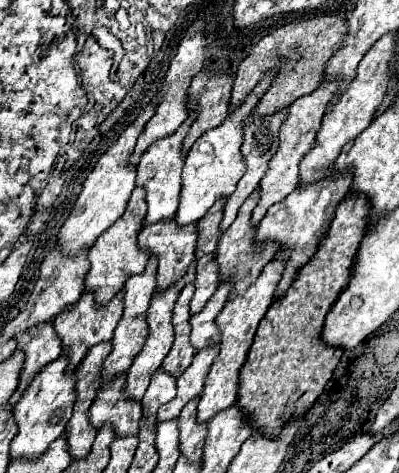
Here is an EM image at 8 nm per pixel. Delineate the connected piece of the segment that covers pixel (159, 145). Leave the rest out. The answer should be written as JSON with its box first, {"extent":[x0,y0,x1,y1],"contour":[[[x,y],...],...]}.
{"extent":[136,112,196,224],"contour":[[[192,112],[184,124],[180,126],[180,130],[176,130],[174,134],[156,140],[152,146],[148,146],[148,150],[142,154],[140,162],[138,162],[138,176],[136,176],[136,184],[138,186],[146,186],[146,202],[148,202],[148,216],[144,224],[152,224],[158,220],[166,220],[166,218],[174,218],[176,210],[178,210],[178,202],[180,202],[180,188],[182,188],[182,166],[184,166],[184,156],[182,156],[182,142],[192,126],[192,122],[196,120],[196,112]]]}

